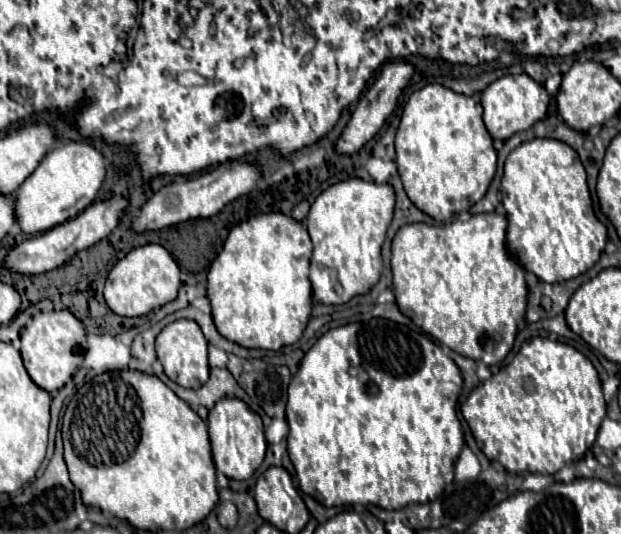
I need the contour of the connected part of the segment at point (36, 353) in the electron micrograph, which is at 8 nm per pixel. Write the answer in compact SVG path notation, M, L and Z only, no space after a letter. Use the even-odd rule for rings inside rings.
M67 308L59 312L39 312L33 322L21 330L21 356L31 380L47 392L63 388L77 372L87 350L87 332L83 322Z

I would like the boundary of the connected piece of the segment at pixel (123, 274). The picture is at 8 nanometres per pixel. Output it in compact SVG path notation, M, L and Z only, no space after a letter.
M145 244L133 248L125 258L121 258L107 276L105 300L107 306L119 316L143 316L151 310L177 298L181 286L179 266L173 256L161 244Z

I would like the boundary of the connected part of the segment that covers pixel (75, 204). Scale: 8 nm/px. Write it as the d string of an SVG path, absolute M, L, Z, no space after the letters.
M85 140L67 142L51 150L39 168L15 192L17 220L27 234L47 232L83 212L97 196L105 180L105 156Z

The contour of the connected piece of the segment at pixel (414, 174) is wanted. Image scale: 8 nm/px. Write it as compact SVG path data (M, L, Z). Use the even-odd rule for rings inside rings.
M427 84L405 104L395 138L399 176L411 202L439 222L477 204L497 172L497 152L481 116L483 106L475 96L457 94L441 84Z

